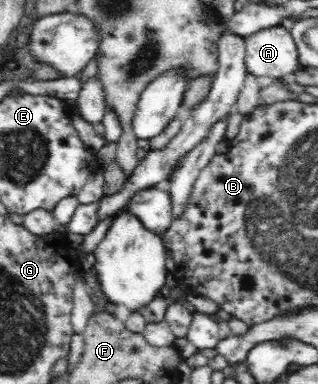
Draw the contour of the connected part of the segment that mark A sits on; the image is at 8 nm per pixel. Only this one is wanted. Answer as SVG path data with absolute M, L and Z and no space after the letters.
M285 25L261 29L244 41L245 64L253 76L277 79L298 67L296 45Z

